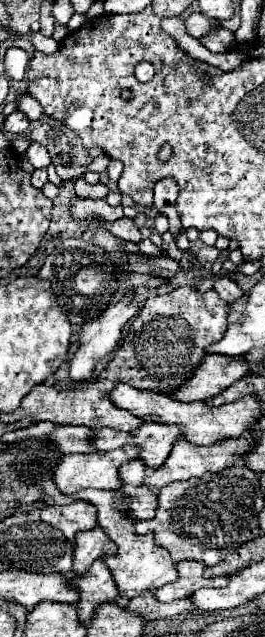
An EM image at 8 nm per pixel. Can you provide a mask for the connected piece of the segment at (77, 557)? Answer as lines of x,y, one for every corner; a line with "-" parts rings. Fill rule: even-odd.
100,527
90,531
80,531
76,533
72,571
76,575
84,575
96,559
100,559
102,555
112,555
114,551
116,545
106,537
106,533

